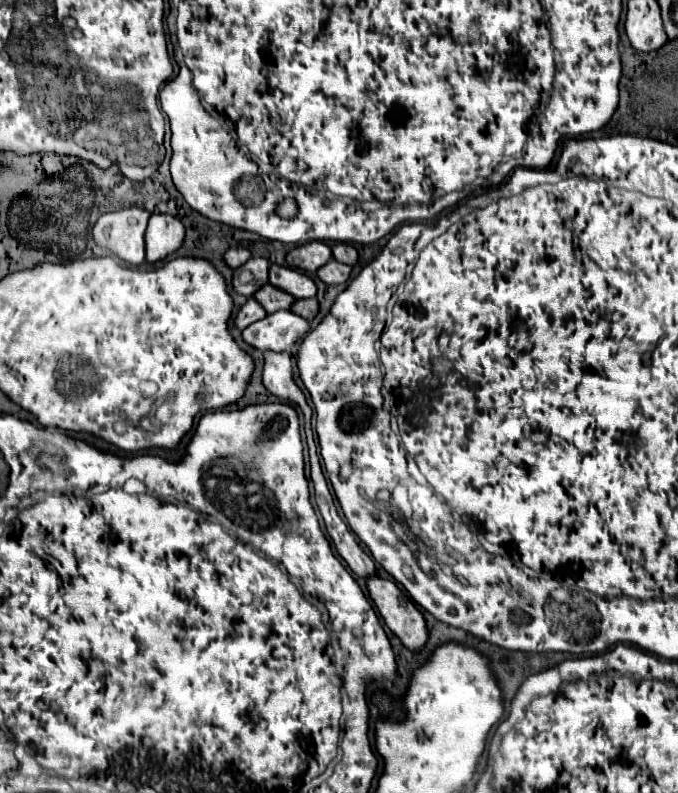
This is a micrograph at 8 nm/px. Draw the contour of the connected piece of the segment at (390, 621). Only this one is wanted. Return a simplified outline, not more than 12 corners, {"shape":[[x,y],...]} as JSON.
{"shape":[[377,574],[367,590],[389,630],[409,650],[427,624],[395,582]]}

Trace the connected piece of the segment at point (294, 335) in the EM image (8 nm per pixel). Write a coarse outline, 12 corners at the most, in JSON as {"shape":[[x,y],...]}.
{"shape":[[279,310],[247,326],[243,340],[261,352],[291,350],[309,320]]}

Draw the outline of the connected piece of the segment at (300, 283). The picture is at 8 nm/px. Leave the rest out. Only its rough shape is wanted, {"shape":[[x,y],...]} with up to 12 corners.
{"shape":[[271,264],[269,284],[295,298],[313,298],[307,274]]}

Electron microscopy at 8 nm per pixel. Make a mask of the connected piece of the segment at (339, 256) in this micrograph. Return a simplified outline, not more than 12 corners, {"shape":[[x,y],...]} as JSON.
{"shape":[[333,244],[333,258],[353,266],[359,252],[351,244]]}

